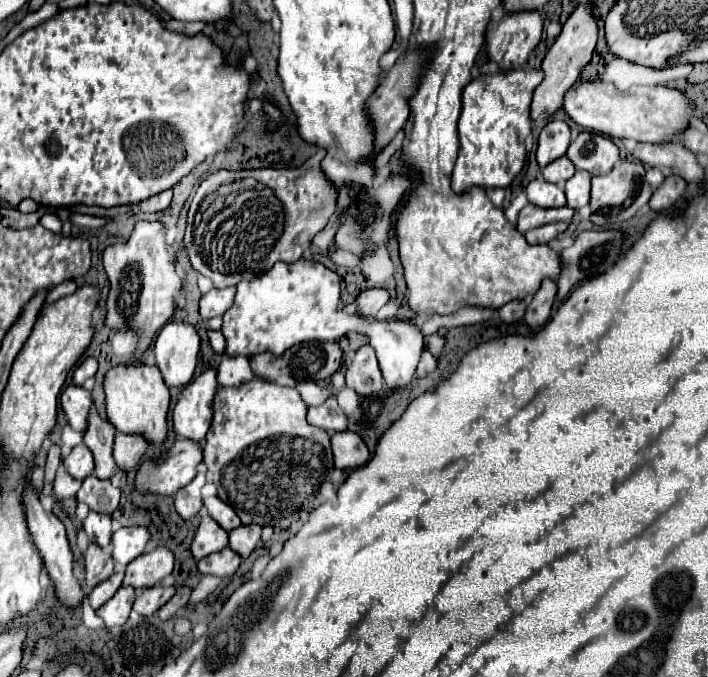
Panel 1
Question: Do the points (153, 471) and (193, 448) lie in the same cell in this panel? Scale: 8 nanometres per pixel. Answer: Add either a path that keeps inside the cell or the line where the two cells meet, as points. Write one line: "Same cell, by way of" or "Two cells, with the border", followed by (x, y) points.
Same cell, by way of (161, 475)

